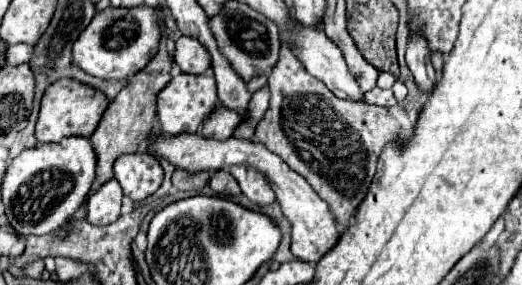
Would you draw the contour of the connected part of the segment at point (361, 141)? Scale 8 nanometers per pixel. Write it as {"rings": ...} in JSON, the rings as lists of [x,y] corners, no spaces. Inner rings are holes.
{"rings":[[[281,46],[281,58],[269,76],[269,90],[271,104],[257,124],[255,138],[301,174],[329,204],[337,224],[347,228],[371,186],[383,146],[411,138],[415,122],[401,106],[383,108],[353,100],[339,102],[321,80],[307,74],[289,46]]]}

